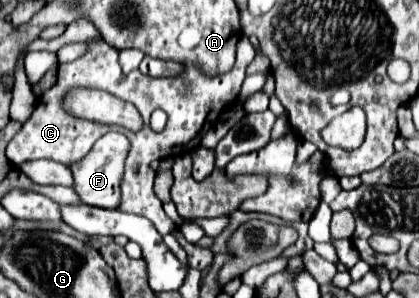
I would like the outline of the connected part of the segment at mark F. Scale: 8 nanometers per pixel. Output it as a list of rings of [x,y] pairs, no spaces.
[[[108,132],[102,136],[92,150],[76,164],[70,164],[70,172],[74,174],[74,192],[80,196],[84,204],[98,206],[98,208],[116,208],[121,198],[120,181],[124,172],[124,162],[130,143],[120,132]]]

